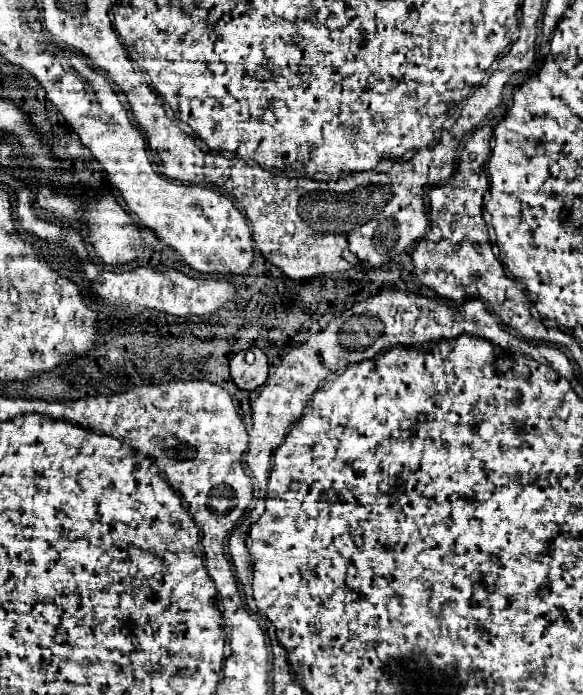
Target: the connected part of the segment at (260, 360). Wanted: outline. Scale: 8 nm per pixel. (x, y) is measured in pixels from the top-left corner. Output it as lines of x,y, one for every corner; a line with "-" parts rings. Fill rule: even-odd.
249,348
233,356
231,378
241,390
255,390
267,380
267,356
259,348

